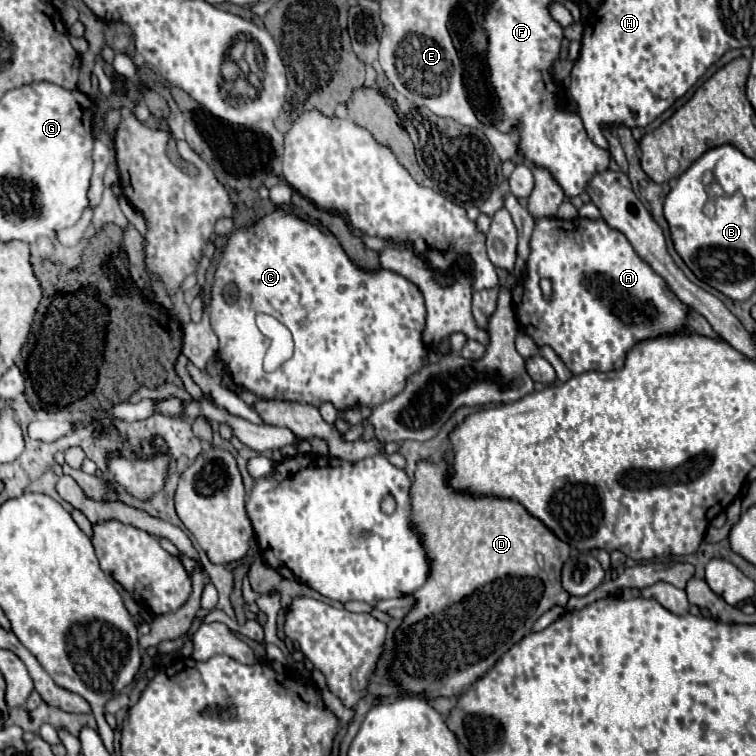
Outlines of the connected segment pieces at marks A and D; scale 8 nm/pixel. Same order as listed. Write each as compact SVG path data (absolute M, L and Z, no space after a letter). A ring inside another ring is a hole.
M559 217L535 219L535 229L529 241L531 253L523 277L513 287L513 305L521 331L531 337L539 347L551 347L573 375L585 371L619 371L627 353L645 339L657 339L663 335L675 335L687 327L687 305L669 289L665 279L657 275L631 247L627 237L609 227L603 217L571 221ZM549 277L553 281L553 299L547 301L541 295L539 281Z
M439 461L439 463L419 463L417 465L417 477L413 479L411 495L409 495L409 501L411 501L411 527L419 535L421 545L425 549L425 555L429 559L429 577L427 577L423 587L419 587L417 591L413 591L409 595L409 597L415 599L415 605L403 617L403 621L397 627L397 633L395 633L395 645L397 645L395 647L395 657L393 657L391 665L387 667L389 679L391 679L391 683L401 687L401 695L425 699L429 703L433 699L437 699L437 697L449 697L449 699L457 697L461 689L469 687L475 679L479 679L485 671L489 671L493 667L493 663L511 645L515 645L519 639L523 639L531 631L535 619L539 619L553 605L565 607L565 603L569 599L569 593L561 585L561 567L563 567L563 563L569 557L567 543L555 539L555 535L551 535L551 531L547 531L547 527L543 527L543 523L539 523L539 519L531 519L531 515L527 515L527 511L523 511L523 507L519 507L519 503L511 503L509 499L475 499L475 497L465 495L465 493L455 493L449 485L445 485L445 473L447 471L449 471L449 465L445 461Z

